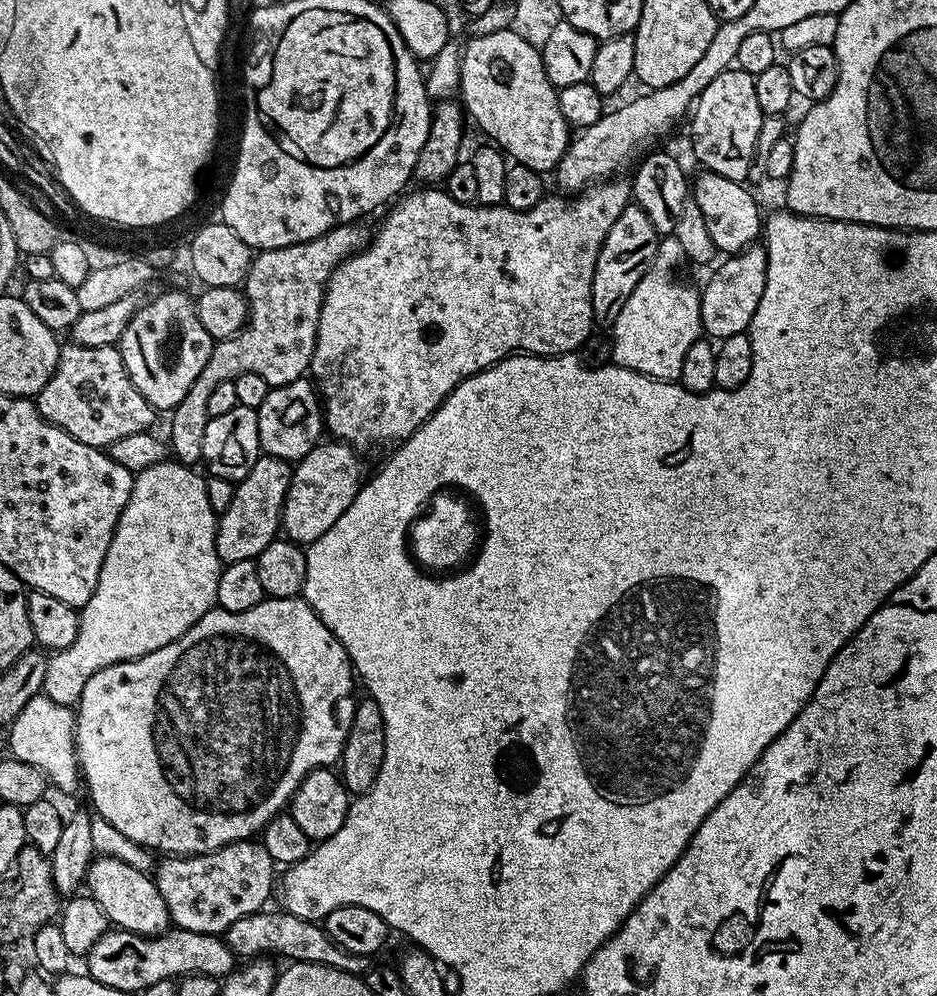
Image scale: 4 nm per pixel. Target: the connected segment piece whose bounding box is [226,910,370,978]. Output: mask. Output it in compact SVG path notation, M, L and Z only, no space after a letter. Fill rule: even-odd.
M261 910L254 914L246 914L246 918L238 918L238 922L234 922L234 926L228 928L226 939L230 950L235 952L237 957L258 958L263 954L271 954L273 957L285 956L286 959L297 960L300 964L325 964L328 967L325 969L335 970L340 974L349 972L350 975L356 976L352 978L363 977L368 971L369 957L342 950L334 942L334 938L330 938L323 923L312 918L295 916L283 910L268 911Z

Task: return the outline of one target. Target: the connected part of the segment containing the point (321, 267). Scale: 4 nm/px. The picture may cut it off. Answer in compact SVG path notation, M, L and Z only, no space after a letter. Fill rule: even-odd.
M363 223L340 224L331 228L326 234L322 234L313 240L307 240L301 244L291 244L288 248L269 248L261 251L253 259L248 268L248 277L244 279L242 291L248 298L248 322L244 329L225 340L217 340L213 343L212 353L202 366L202 374L194 378L194 386L186 390L186 398L178 402L176 408L171 409L172 425L166 431L166 439L170 445L170 452L181 464L196 466L203 461L202 437L206 435L206 426L209 422L206 401L210 394L227 380L236 380L242 374L258 374L266 378L266 382L274 388L281 388L283 384L289 384L301 379L309 371L316 345L318 334L318 318L324 301L324 287L328 285L328 279L332 277L332 271L344 261L347 256L365 247L370 232L363 228Z

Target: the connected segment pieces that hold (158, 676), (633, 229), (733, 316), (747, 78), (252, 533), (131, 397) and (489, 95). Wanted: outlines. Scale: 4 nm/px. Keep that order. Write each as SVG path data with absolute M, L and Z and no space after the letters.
M291 596L290 598L265 598L262 602L258 602L258 606L250 606L250 610L242 610L241 612L228 612L225 608L219 606L213 607L213 609L213 612L212 609L205 611L204 617L198 622L194 622L194 626L190 626L190 630L186 630L186 634L182 634L182 638L178 638L174 642L162 646L162 650L154 650L137 660L118 662L117 664L106 666L102 670L98 670L98 674L94 674L86 682L86 686L80 695L80 703L75 705L74 708L74 719L76 721L76 759L80 765L83 787L86 789L86 792L88 788L88 796L92 799L93 806L96 807L95 815L99 819L105 820L106 823L112 824L114 830L126 834L126 838L130 838L135 844L140 844L143 848L149 850L155 850L157 853L160 851L160 854L195 856L201 852L213 852L239 840L253 839L257 834L263 833L264 827L275 816L281 815L291 805L293 794L298 790L300 783L312 771L316 768L327 768L335 765L339 761L342 750L344 749L344 743L346 742L346 734L350 734L350 722L354 722L354 710L358 703L358 696L352 693L352 680L354 684L352 659L346 654L342 642L338 642L338 638L334 638L334 634L328 629L326 622L322 622L322 618L318 618L316 611L305 600L300 596Z
M629 202L618 214L614 226L610 226L610 234L606 234L606 242L602 242L602 250L596 259L596 269L592 279L592 319L604 328L616 324L618 314L622 314L622 306L626 306L626 298L634 294L634 286L642 282L642 278L657 263L656 251L660 248L661 233L654 230L654 222L646 218L646 210L642 210Z
M753 246L747 252L737 252L729 255L725 260L728 261L709 278L708 285L702 288L702 299L700 302L700 326L703 335L716 342L730 338L739 332L748 332L751 329L754 314L762 302L764 283L766 282L764 271L768 265L767 255L763 247L760 246Z
M735 66L727 68L702 94L697 96L694 107L690 112L692 118L692 152L700 159L700 168L716 174L722 174L722 178L730 178L741 182L748 180L750 162L754 158L754 150L758 142L758 130L762 130L762 122L765 114L758 106L758 93L754 90L756 77L749 72L743 72Z
M262 454L258 462L236 484L234 502L230 510L219 513L216 521L216 549L218 558L224 564L233 564L243 560L255 560L272 540L277 539L281 531L280 515L286 502L288 487L292 481L293 465L277 456Z
M68 342L61 347L54 374L34 398L40 417L86 442L86 446L107 449L109 444L126 438L126 434L149 431L158 416L128 376L126 362L115 344L78 346Z
M510 27L496 33L473 35L469 40L469 44L463 45L458 96L471 123L473 120L492 139L489 141L499 145L515 163L530 166L530 170L541 174L551 173L556 163L566 154L570 143L570 129L566 118L562 118L562 110L556 97L558 89L546 74L540 49L520 38Z

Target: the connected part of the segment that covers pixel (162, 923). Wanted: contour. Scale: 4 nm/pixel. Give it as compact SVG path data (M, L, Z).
M97 855L88 867L86 888L106 914L109 925L143 936L159 936L161 932L169 931L166 898L162 898L155 879L149 873L134 870L134 866L126 866L126 862L118 858Z

